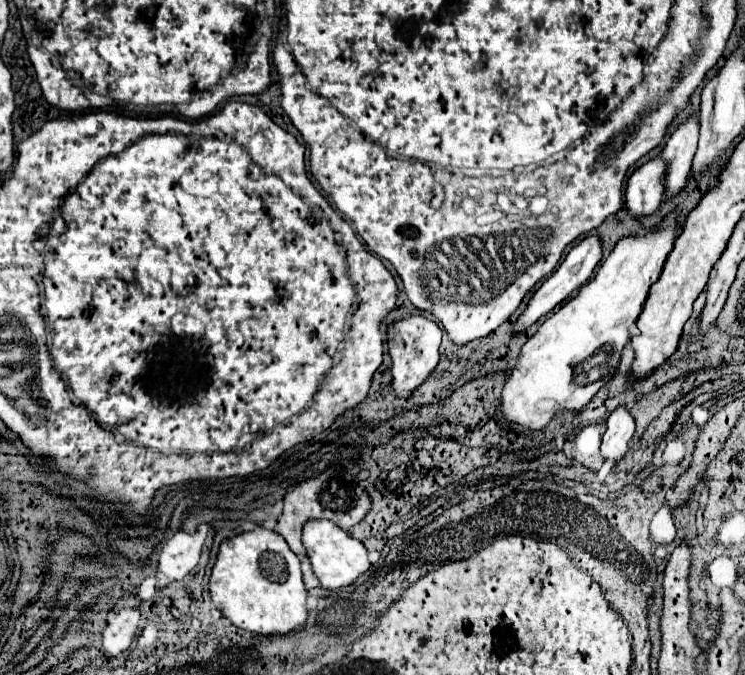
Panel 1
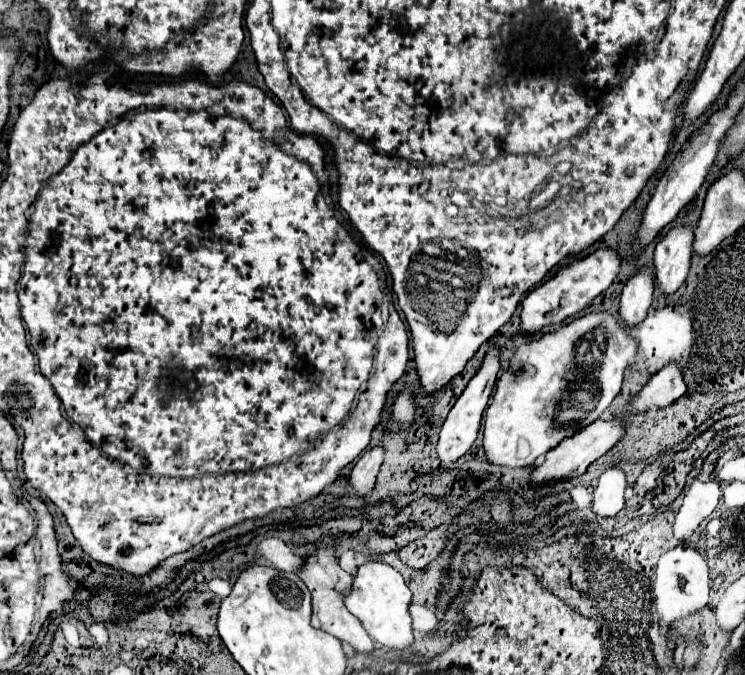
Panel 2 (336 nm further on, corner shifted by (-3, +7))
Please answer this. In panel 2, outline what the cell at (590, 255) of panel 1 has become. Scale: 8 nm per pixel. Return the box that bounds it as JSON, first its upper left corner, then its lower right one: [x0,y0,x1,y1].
[438,346,500,468]

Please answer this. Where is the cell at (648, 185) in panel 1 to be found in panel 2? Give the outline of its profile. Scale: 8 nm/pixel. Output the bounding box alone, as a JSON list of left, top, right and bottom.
[520,248,622,334]

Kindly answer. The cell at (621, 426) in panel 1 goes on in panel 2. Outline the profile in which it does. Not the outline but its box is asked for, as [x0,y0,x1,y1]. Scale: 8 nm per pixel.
[592,464,626,516]

